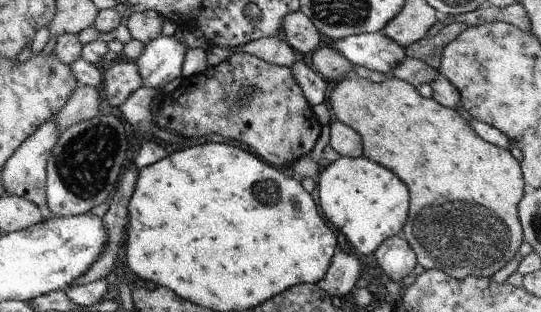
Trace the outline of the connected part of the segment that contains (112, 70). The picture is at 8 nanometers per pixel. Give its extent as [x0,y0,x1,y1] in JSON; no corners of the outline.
[100,60,143,108]

